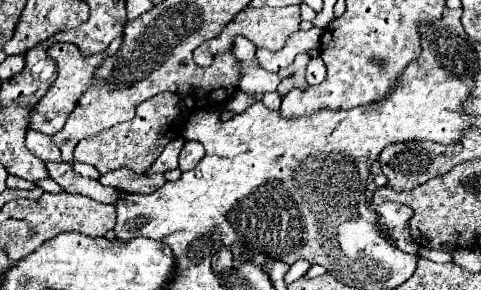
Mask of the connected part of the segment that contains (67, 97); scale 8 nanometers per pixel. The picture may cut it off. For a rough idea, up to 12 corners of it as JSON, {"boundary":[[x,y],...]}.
{"boundary":[[122,39],[104,53],[84,57],[72,43],[47,53],[58,79],[30,113],[30,125],[58,133],[92,85],[96,67],[116,53]]}

